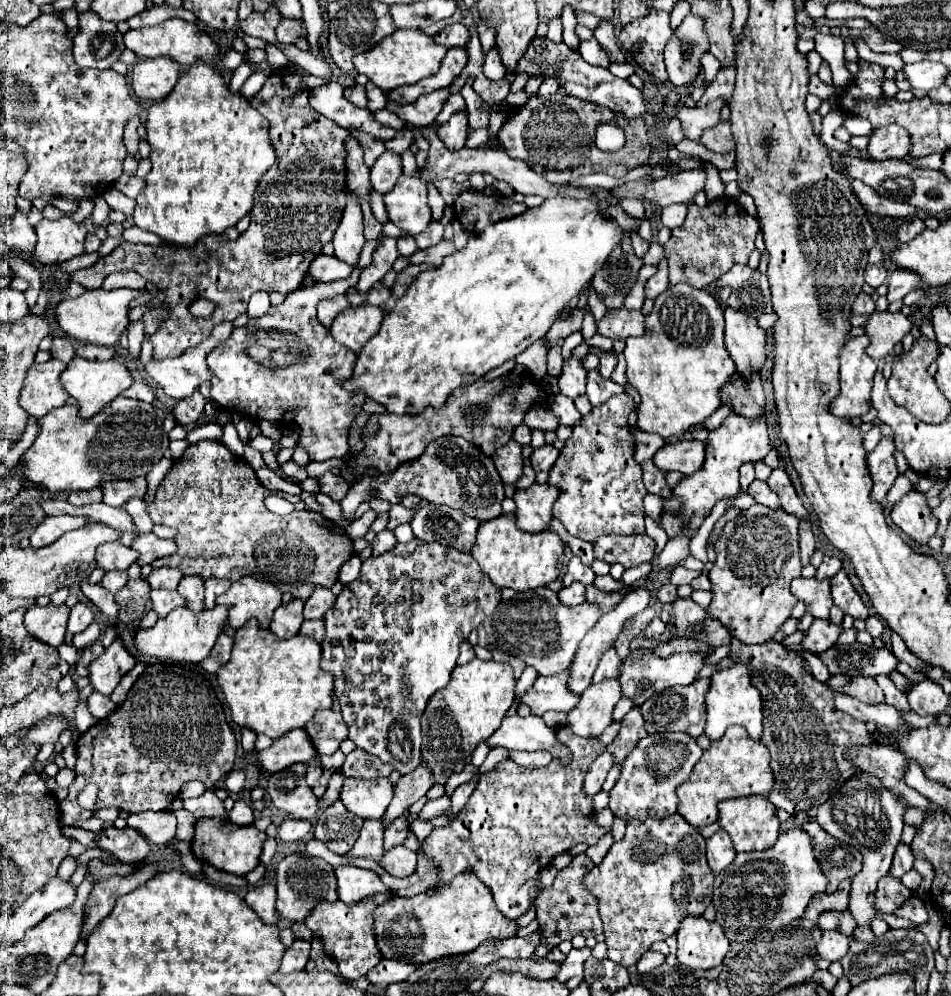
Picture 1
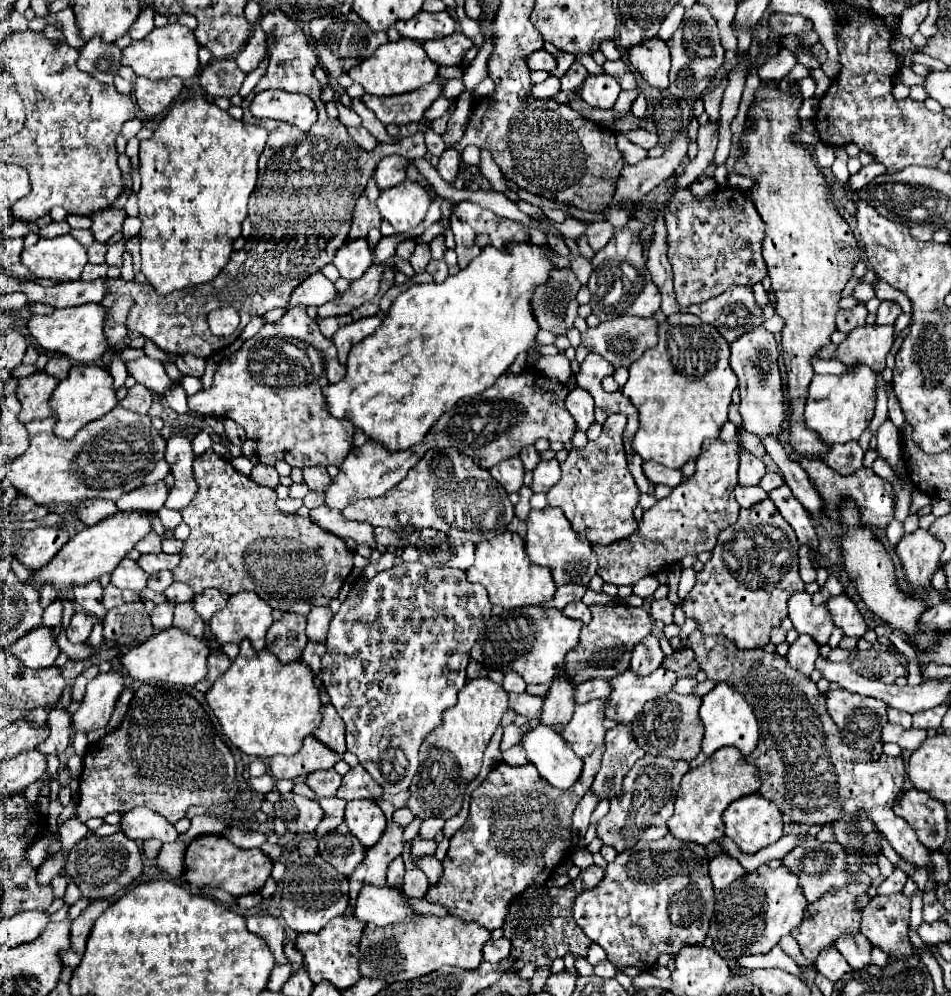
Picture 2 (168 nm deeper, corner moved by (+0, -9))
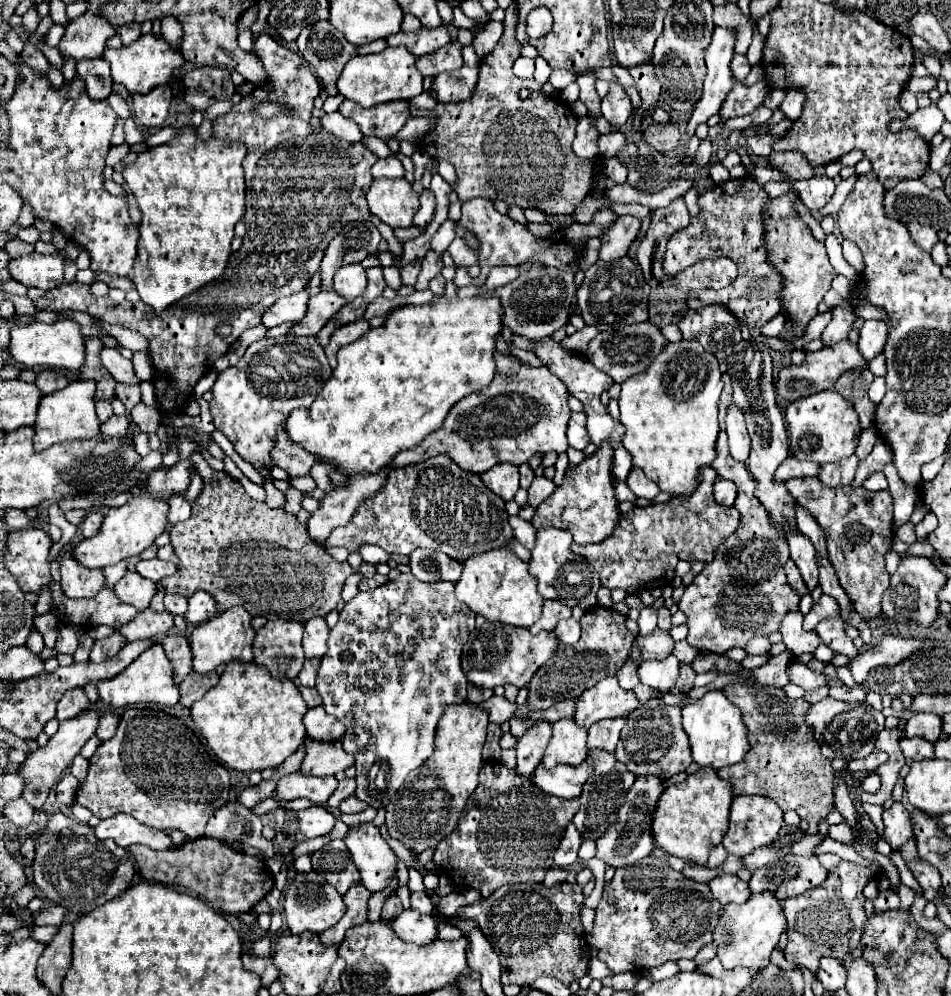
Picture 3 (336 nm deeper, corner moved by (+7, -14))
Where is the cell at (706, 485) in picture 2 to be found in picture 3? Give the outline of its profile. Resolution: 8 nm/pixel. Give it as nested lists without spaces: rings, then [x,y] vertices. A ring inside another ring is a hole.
[[[703,468],[701,484],[693,496],[687,496],[685,500],[671,500],[665,506],[635,506],[621,516],[609,538],[587,546],[573,544],[571,550],[585,556],[585,560],[599,572],[601,584],[609,590],[621,588],[627,594],[633,594],[641,590],[665,588],[675,578],[675,566],[679,560],[711,562],[719,544],[723,544],[739,526],[737,508],[727,508],[713,500],[715,478],[717,472],[713,468]]]

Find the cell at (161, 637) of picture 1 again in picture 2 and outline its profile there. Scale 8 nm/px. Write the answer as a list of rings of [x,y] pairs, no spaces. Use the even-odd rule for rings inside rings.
[[[168,627],[154,633],[146,643],[132,647],[124,657],[122,665],[130,677],[140,683],[174,683],[174,685],[196,685],[206,677],[206,659],[210,655],[212,641],[206,637],[194,637],[178,627]]]

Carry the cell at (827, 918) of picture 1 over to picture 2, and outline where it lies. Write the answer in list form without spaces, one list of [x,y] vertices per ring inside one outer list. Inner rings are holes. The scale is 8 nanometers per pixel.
[[[850,933],[850,935],[842,935],[834,941],[836,949],[844,955],[844,959],[850,963],[852,969],[862,969],[866,965],[870,965],[870,949],[872,945],[868,943],[868,939],[864,939],[862,933]]]

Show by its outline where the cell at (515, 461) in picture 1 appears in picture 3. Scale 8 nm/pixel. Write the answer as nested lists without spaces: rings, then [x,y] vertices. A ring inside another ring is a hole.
[[[497,464],[481,474],[483,484],[503,500],[513,500],[519,490],[519,468],[513,464]]]

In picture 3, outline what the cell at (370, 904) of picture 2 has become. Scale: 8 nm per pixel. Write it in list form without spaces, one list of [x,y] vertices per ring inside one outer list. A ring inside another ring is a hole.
[[[403,910],[393,922],[389,922],[393,932],[411,944],[427,946],[439,938],[439,928],[433,916],[419,914],[417,910]]]

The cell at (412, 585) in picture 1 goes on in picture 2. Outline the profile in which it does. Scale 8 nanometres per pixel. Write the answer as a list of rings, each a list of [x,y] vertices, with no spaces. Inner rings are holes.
[[[420,561],[416,563],[402,563],[402,565],[394,565],[382,573],[376,573],[372,579],[368,577],[358,577],[352,583],[352,589],[346,597],[346,601],[342,603],[340,611],[334,615],[332,623],[330,623],[330,631],[326,637],[326,653],[322,659],[322,669],[320,669],[320,679],[326,687],[326,693],[332,699],[332,705],[336,707],[338,715],[344,719],[346,723],[346,743],[348,743],[348,751],[354,753],[360,761],[360,765],[378,781],[378,785],[382,785],[386,795],[396,795],[400,791],[408,791],[412,777],[416,775],[418,769],[418,747],[422,745],[424,737],[436,727],[440,725],[440,717],[442,711],[456,705],[458,699],[458,691],[460,687],[464,687],[466,683],[466,665],[470,659],[470,649],[476,643],[482,627],[486,625],[486,621],[492,617],[492,603],[488,599],[488,591],[484,585],[480,583],[470,583],[466,579],[466,573],[462,569],[452,569],[452,567],[424,567]]]

